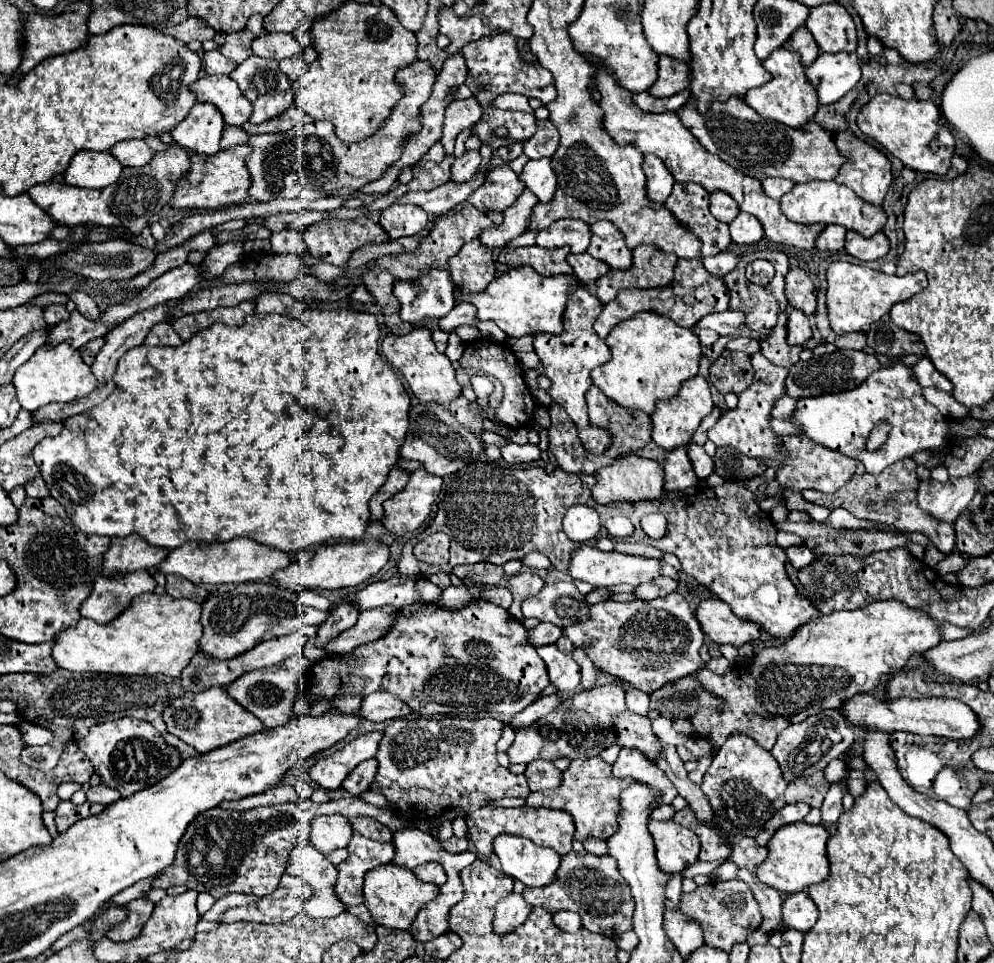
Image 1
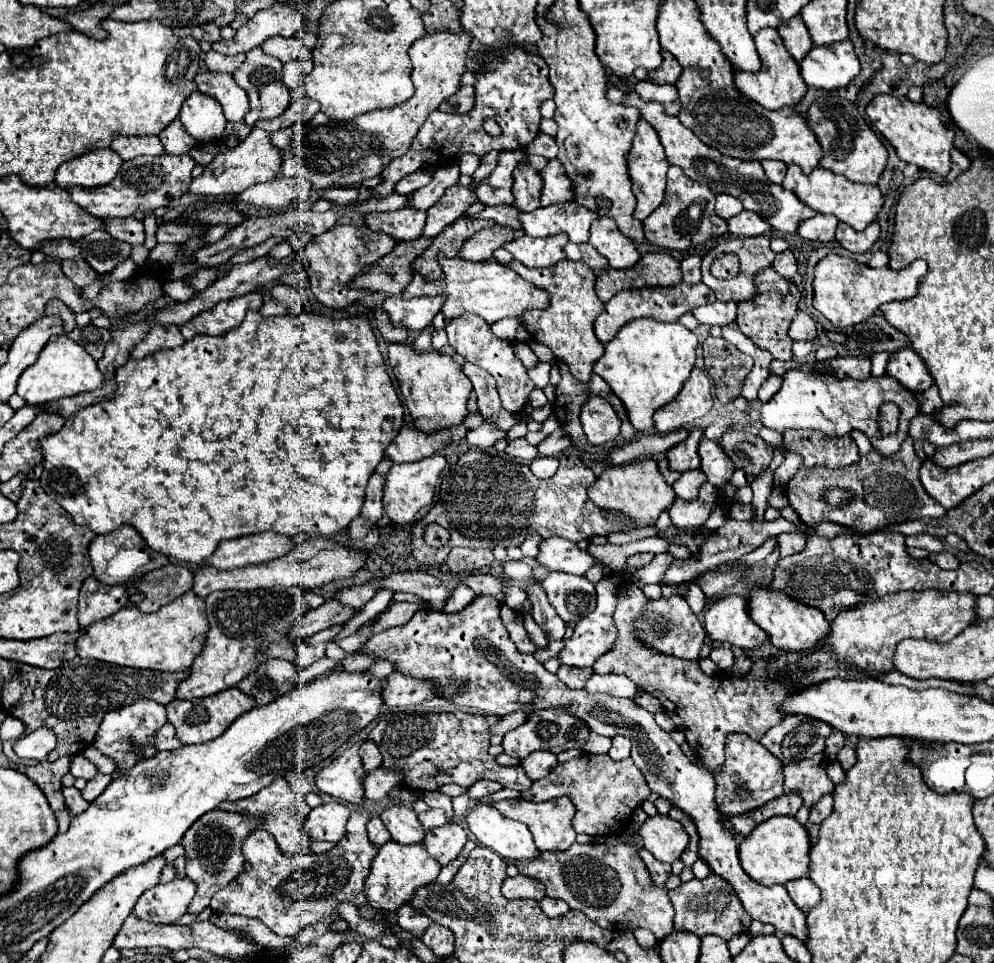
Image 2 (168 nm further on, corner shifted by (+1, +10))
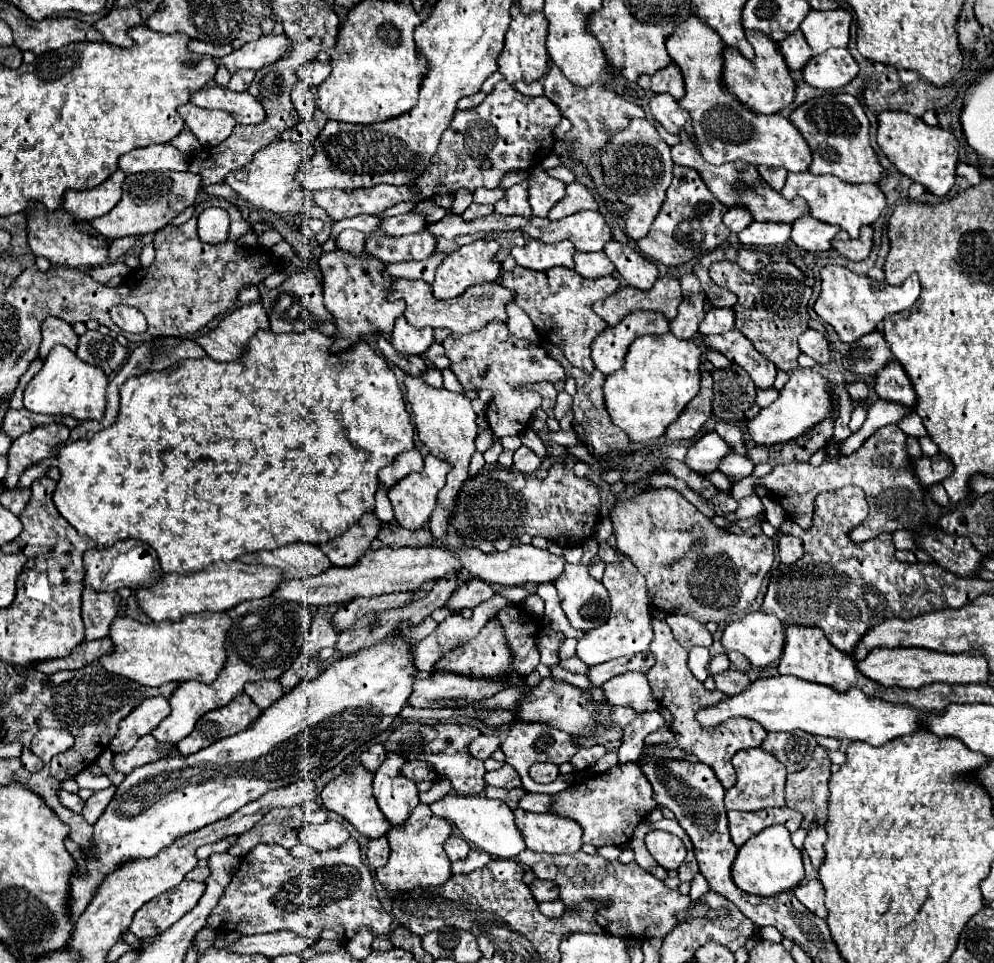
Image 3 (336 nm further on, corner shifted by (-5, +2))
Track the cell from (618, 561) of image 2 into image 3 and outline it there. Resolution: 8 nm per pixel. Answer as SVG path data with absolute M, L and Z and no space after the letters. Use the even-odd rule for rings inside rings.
M565 563L565 571L555 581L569 623L581 631L603 625L611 611L603 583L591 579L587 569L587 565Z

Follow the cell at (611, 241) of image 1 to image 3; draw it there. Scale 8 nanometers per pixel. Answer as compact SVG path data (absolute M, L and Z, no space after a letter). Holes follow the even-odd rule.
M609 241L605 245L605 255L613 261L621 277L631 287L647 291L659 277L659 269L655 263L651 263L649 259L645 259L643 255L639 255L637 251L619 241Z

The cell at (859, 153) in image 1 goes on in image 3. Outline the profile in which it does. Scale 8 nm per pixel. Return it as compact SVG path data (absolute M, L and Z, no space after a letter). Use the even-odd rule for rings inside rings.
M825 93L821 97L805 101L797 107L789 121L803 135L807 145L811 147L813 161L809 171L815 175L835 175L847 183L879 183L883 167L873 153L869 143L869 121L861 107L861 103L847 93Z

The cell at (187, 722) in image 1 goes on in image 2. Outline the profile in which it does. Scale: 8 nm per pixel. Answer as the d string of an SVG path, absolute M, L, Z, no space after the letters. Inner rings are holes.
M231 687L227 691L219 691L221 695L209 695L203 699L173 699L167 705L167 719L173 723L177 737L189 745L189 743L207 743L219 735L225 733L225 729L241 717L245 711L255 709L255 699L249 695L243 695L237 687Z

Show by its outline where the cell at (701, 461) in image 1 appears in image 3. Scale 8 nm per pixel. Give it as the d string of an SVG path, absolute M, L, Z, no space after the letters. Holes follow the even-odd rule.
M729 453L727 457L723 457L721 467L719 467L719 471L723 471L733 483L751 475L753 469L755 469L755 463L739 453Z

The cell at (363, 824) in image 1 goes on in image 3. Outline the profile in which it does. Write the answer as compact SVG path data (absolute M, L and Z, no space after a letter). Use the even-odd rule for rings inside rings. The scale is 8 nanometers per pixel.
M385 837L379 839L371 839L369 841L369 849L367 849L367 865L371 869L379 869L387 863L389 859L389 843Z

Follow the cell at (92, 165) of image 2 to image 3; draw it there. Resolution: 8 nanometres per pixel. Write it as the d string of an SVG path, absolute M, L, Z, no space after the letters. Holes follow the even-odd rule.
M117 169L105 183L101 183L97 189L91 191L67 191L63 209L73 215L77 221L91 221L115 207L115 203L121 199L121 183L125 179L125 173Z

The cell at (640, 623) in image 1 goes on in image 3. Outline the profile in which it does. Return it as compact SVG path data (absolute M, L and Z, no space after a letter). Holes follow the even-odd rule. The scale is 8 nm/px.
M667 615L667 625L671 627L677 643L685 649L691 649L695 645L709 647L713 643L713 635L705 629L705 625L697 623L689 615Z

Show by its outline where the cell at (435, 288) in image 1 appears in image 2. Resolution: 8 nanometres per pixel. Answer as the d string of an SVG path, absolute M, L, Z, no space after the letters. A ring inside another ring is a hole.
M389 295L383 301L383 309L389 313L389 319L397 327L407 329L425 329L433 317L441 311L445 295L435 297L415 297L415 299L403 299L401 295Z

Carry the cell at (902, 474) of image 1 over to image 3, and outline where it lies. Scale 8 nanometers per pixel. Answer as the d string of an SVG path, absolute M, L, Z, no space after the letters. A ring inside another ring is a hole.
M885 425L877 429L865 443L845 459L825 459L819 467L811 467L809 463L789 463L789 465L777 465L769 475L755 477L749 475L741 481L737 481L731 487L731 497L741 501L743 497L755 495L757 487L767 489L773 493L773 497L781 503L781 507L787 511L789 519L793 519L799 527L809 529L813 524L815 497L821 491L833 491L837 487L845 485L859 485L869 503L869 515L867 519L851 531L851 539L855 543L869 541L881 533L893 533L897 529L921 529L925 521L925 503L923 503L923 485L915 477L913 469L909 467L909 455L905 451L905 433L895 425ZM877 503L889 503L885 507L877 507Z

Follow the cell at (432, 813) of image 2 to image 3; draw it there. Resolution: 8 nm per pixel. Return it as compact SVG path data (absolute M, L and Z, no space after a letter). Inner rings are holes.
M417 805L401 827L389 829L387 841L391 847L391 857L387 865L377 869L375 873L391 897L395 897L397 891L443 885L451 877L451 861L443 849L443 843L451 835L451 829L453 827L449 825L449 821L433 815L427 805Z

